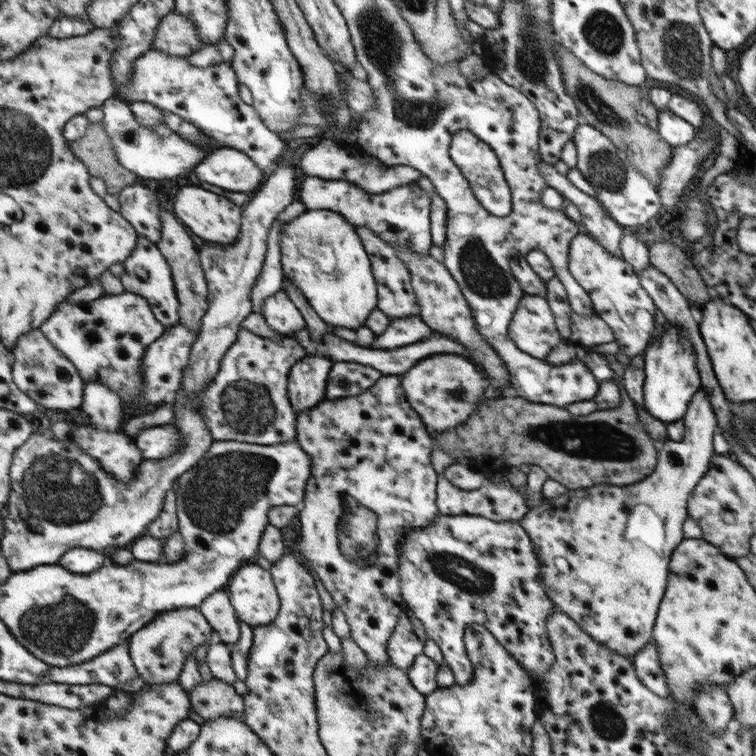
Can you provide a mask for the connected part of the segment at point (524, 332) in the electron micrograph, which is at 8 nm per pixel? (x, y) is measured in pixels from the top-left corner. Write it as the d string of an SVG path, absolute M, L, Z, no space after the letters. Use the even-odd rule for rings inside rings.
M523 296L511 322L509 338L522 352L540 360L550 354L554 345L563 341L544 296Z

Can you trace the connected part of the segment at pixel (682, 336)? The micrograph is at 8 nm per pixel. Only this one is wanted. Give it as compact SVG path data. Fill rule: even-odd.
M665 325L662 336L657 336L649 346L644 356L645 381L643 384L644 408L652 416L665 424L680 421L686 414L686 408L690 408L691 399L699 392L700 375L696 368L698 355L692 347L692 341L688 339L683 328Z

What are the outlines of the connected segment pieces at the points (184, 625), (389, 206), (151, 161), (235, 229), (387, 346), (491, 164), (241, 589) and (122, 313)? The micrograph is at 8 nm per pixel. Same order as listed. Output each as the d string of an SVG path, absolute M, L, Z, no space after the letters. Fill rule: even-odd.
M198 608L176 609L161 613L139 630L130 640L130 650L139 673L149 685L172 684L181 679L190 654L200 644L208 644L210 638L216 639L214 630Z
M305 175L304 180L298 180L296 197L302 201L304 209L332 210L344 215L348 222L355 226L366 226L378 238L382 238L391 247L408 248L414 254L428 256L433 245L431 234L431 206L432 198L424 185L412 183L400 188L392 188L382 194L370 194L362 187L348 181L334 179L324 180Z
M119 97L112 98L103 106L105 112L106 130L114 138L114 146L118 152L120 162L138 174L141 178L154 180L176 180L182 182L182 177L189 178L189 170L196 168L200 161L204 160L206 152L196 142L186 140L176 130L172 130L167 123L156 126L142 126L132 110L131 103L123 101Z
M194 184L190 186L181 185L180 194L175 197L173 205L175 213L186 222L196 234L208 242L218 242L220 244L232 244L238 238L240 232L240 206L232 204L228 198L218 196L212 191L198 188Z
M418 317L395 319L388 329L370 343L370 349L392 350L429 338L433 331Z
M462 129L452 136L448 152L452 161L468 180L474 196L480 198L480 202L484 202L484 206L488 206L488 210L491 210L492 214L502 218L508 216L512 212L511 190L496 153L490 146L482 142L470 130Z
M258 564L241 566L226 586L237 617L252 627L274 621L280 610L280 600L270 572Z
M129 291L84 305L67 300L41 330L76 364L87 383L100 379L131 402L144 395L143 359L148 347L167 333L150 302L143 295Z

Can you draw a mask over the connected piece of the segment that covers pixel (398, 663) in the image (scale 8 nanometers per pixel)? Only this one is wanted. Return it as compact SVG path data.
M408 613L402 614L394 636L388 641L388 658L396 667L406 671L416 656L423 652L426 636L418 636L413 628L414 622Z

